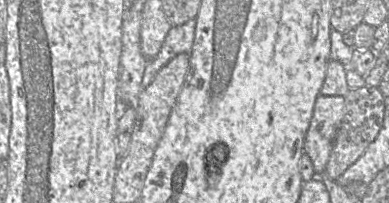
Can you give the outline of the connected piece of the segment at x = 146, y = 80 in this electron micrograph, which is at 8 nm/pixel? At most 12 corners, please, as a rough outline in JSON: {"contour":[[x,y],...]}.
{"contour":[[196,20],[172,26],[158,55],[147,60],[143,87],[181,53],[190,54]]}

